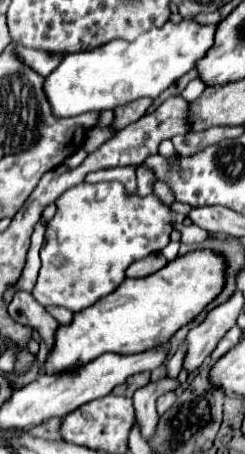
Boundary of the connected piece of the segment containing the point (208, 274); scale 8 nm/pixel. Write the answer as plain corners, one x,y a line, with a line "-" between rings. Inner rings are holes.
196,249
186,255
180,255
148,277
124,279
124,283
114,291
114,295
106,295
106,299
98,301
94,307
82,311
82,315
74,315
74,321
70,325
62,325
58,329
54,351
50,351
46,359
46,373
64,371
66,367
82,367
82,363
90,363
104,353
132,355
168,343
168,339
180,327
194,321
206,309
206,305
210,305
222,293
224,283
226,283
226,257
210,249

